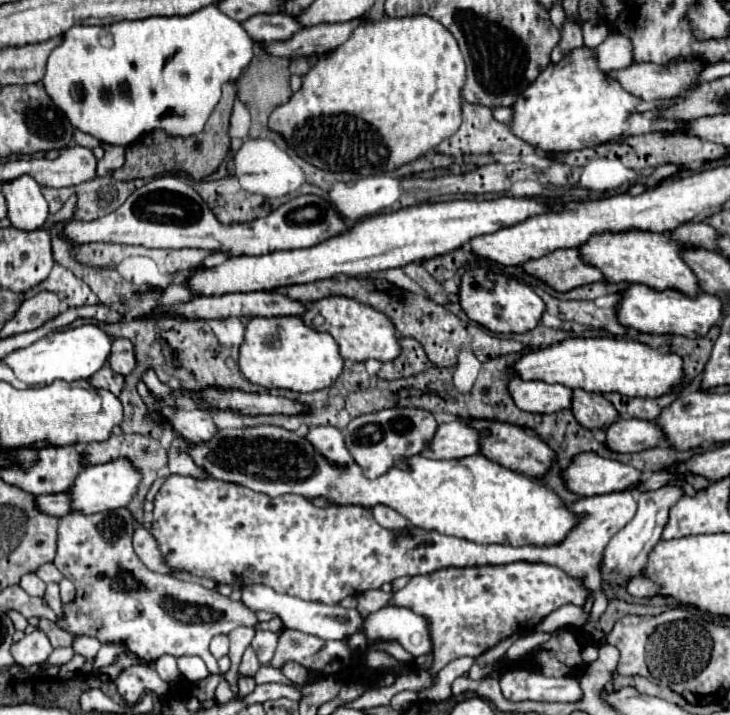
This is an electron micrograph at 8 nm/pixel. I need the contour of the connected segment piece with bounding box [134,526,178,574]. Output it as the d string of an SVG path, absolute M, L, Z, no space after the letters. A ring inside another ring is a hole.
M138 526L134 532L134 552L154 572L162 572L162 574L178 572L172 566L168 566L168 562L164 562L164 556L160 554L156 538L152 538L152 534L144 526Z

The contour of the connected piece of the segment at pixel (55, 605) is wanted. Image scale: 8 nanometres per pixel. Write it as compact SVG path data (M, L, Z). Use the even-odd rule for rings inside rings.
M48 584L44 600L58 616L62 616L62 602L60 602L60 594L58 594L58 584Z

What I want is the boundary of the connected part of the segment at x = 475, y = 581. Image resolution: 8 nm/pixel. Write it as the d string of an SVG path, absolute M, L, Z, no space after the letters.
M512 562L504 566L470 566L470 568L444 568L434 570L430 574L414 576L410 582L398 590L390 604L408 606L414 612L422 614L430 622L432 644L434 644L434 666L430 668L434 674L442 670L450 660L460 656L480 656L482 652L496 646L500 640L510 634L524 634L536 628L542 618L564 604L584 606L586 588L580 578L572 578L564 574L564 570L548 564L530 564L530 562Z

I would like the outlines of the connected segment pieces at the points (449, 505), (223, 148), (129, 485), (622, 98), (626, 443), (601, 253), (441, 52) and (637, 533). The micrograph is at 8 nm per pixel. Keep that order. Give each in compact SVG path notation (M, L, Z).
M256 426L242 430L220 430L214 440L190 448L190 454L208 476L246 486L268 496L300 494L304 498L326 496L338 504L374 506L386 504L408 518L416 528L436 530L476 544L512 544L512 546L554 546L582 520L570 506L540 480L504 468L484 454L462 460L432 460L424 456L410 458L412 470L392 468L376 480L364 478L356 464L336 468L326 462L314 446L284 428Z
M224 84L224 94L222 94L220 102L216 104L216 110L210 114L210 120L206 122L204 130L196 136L170 138L164 132L158 132L158 134L150 132L144 138L136 140L134 144L130 144L126 148L126 164L120 170L116 170L112 176L116 180L136 180L136 178L154 178L154 176L160 176L164 172L178 170L178 172L190 174L194 180L208 178L212 172L216 172L216 168L220 166L220 162L224 160L224 156L230 148L228 122L230 122L234 98L236 98L236 86Z
M126 456L116 458L112 462L106 462L106 464L86 466L78 474L72 490L68 492L70 498L72 498L72 512L96 514L96 512L104 512L104 510L114 510L114 508L126 506L134 498L140 480L142 480L142 474L132 464L132 460L126 458Z
M580 46L570 50L558 64L548 64L548 70L520 94L510 126L518 138L546 152L572 152L620 138L628 128L628 118L640 104L642 100L626 92L608 72L598 70L592 48Z
M618 420L606 428L606 448L612 452L642 452L646 448L660 446L664 434L654 422L644 420Z
M628 230L620 234L592 234L584 246L578 246L580 258L584 262L592 262L610 284L628 282L628 284L646 284L654 290L674 288L688 296L696 296L700 286L696 282L694 272L680 258L680 242L670 238L668 234L652 234L642 230Z
M428 16L390 18L360 26L334 52L322 56L304 76L302 90L278 106L270 116L270 128L280 132L288 146L306 162L332 172L356 172L360 176L394 172L420 158L452 136L462 122L462 88L466 64L456 38L446 26Z
M662 486L658 490L648 490L638 494L638 512L636 516L608 542L602 562L600 562L600 574L602 580L610 584L626 584L636 574L642 574L642 568L646 564L646 558L650 550L658 544L660 534L664 532L664 526L668 524L668 510L684 496L684 490L680 486Z

